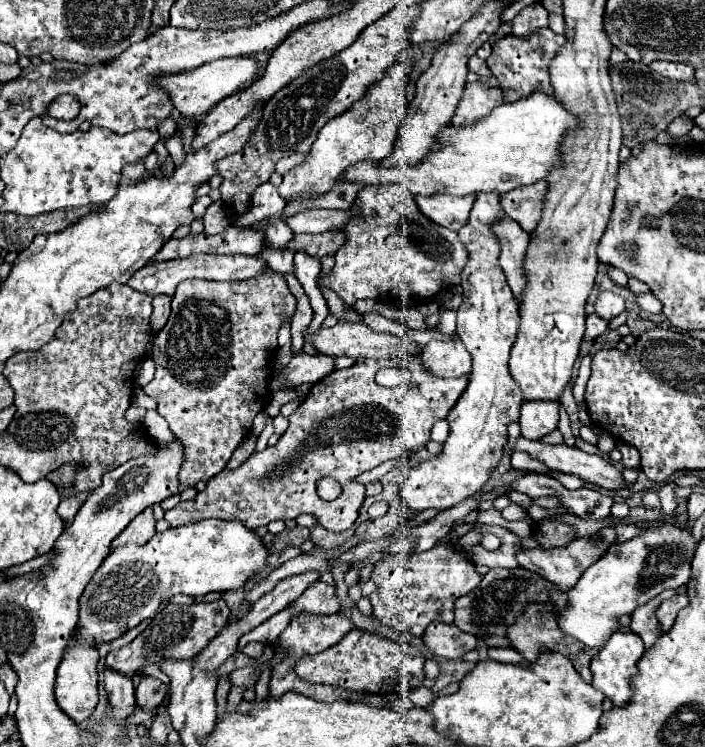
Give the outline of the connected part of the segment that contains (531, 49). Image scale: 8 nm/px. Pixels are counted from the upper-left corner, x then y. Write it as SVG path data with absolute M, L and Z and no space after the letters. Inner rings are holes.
M539 29L531 33L527 39L517 39L507 35L493 43L493 53L487 59L491 73L499 79L499 87L505 91L505 101L519 101L535 91L553 93L553 85L549 81L549 61L553 61L559 47L565 45L565 35L557 35L551 29Z

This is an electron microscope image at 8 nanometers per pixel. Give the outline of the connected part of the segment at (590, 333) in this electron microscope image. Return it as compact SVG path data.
M589 315L587 317L587 331L585 331L585 341L593 341L597 335L601 335L605 329L609 327L609 321L607 319L603 319L603 317L599 317L599 315Z

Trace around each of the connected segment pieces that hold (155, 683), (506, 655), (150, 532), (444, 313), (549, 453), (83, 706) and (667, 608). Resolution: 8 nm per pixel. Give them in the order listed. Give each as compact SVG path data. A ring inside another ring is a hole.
M139 675L139 685L135 687L137 705L153 709L165 699L165 695L167 695L167 687L163 687L159 679L151 675Z
M491 647L489 649L489 657L493 661L501 661L501 663L511 663L511 665L521 665L523 657L519 657L519 653L515 653L513 647Z
M147 507L143 513L139 513L139 515L123 529L123 533L119 533L119 535L113 539L111 551L115 551L117 547L121 547L121 545L125 545L125 543L145 545L153 535L155 535L155 519L153 519L153 511Z
M439 309L439 325L437 331L445 335L455 333L455 309Z
M519 435L517 443L511 451L529 453L531 457L543 461L549 469L579 475L581 479L595 483L599 487L607 487L607 489L625 487L625 481L615 465L611 465L609 461L605 461L599 455L589 455L577 447L547 445L543 441L529 441Z
M69 647L63 661L57 669L55 681L55 701L75 723L83 723L89 719L97 707L97 661L99 653L93 647Z
M677 593L677 595L673 595L671 599L665 599L665 601L657 607L657 613L655 613L655 615L657 615L659 623L661 623L661 631L663 631L663 633L673 627L675 619L677 619L677 613L679 613L683 607L687 607L687 605L689 605L687 593Z

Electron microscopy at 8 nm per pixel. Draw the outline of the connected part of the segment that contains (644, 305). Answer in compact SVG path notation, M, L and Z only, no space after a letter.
M649 291L643 295L635 295L635 301L647 313L661 313L661 301L657 301L657 297L653 297L653 293Z

